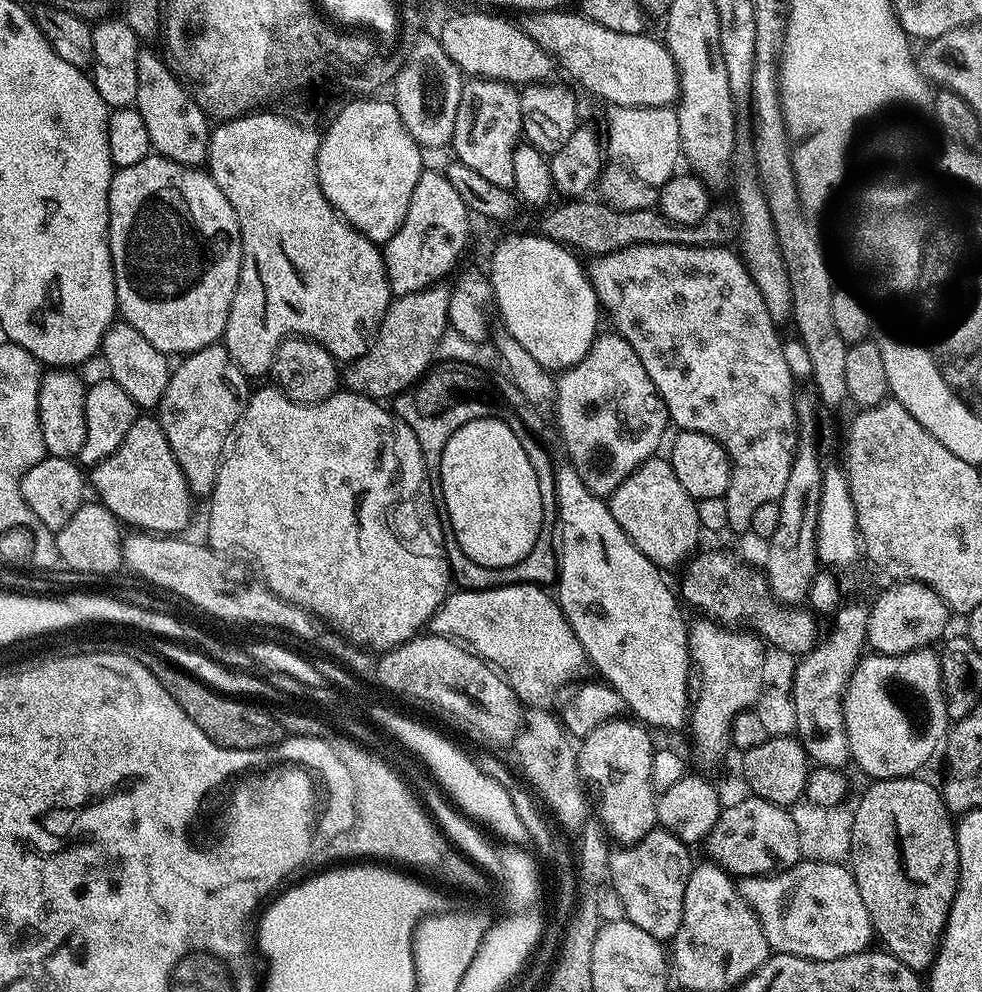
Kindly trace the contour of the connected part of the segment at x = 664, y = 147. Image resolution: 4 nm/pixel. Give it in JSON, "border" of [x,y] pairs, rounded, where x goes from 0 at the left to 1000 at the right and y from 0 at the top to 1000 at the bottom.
{"border":[[[687,108],[674,109],[627,109],[617,133],[617,145],[644,173],[660,185],[671,188],[689,176],[688,164],[693,164],[690,119]]]}

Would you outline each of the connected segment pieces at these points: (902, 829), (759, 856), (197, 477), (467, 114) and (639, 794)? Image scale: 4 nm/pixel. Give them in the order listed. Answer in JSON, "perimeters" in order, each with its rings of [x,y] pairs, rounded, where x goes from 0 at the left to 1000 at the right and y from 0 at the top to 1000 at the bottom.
{"perimeters":[[[[920,782],[885,789],[876,811],[871,811],[868,821],[866,874],[874,889],[874,901],[878,901],[878,909],[882,909],[888,939],[900,951],[897,953],[923,974],[945,978],[953,967],[961,938],[965,934],[965,918],[978,890],[978,862],[971,827],[958,795],[937,785]]],[[[765,800],[759,803],[742,815],[740,811],[731,829],[727,829],[719,846],[720,866],[749,885],[781,883],[789,875],[797,877],[814,871],[817,866],[815,850],[805,818],[776,803]]],[[[221,345],[201,355],[192,355],[183,368],[174,372],[171,388],[161,408],[161,422],[173,446],[173,454],[185,474],[197,501],[215,501],[222,482],[224,465],[234,441],[253,408],[254,380],[236,363],[227,346]]],[[[481,79],[470,91],[470,99],[466,103],[466,115],[462,119],[462,135],[460,136],[459,152],[464,152],[463,160],[473,164],[484,174],[491,175],[496,182],[504,188],[523,191],[523,155],[532,141],[532,107],[530,93],[515,81],[494,81]]],[[[628,724],[611,730],[600,742],[594,743],[589,750],[587,772],[591,776],[592,783],[597,787],[598,793],[602,797],[603,794],[607,797],[606,822],[607,819],[611,822],[609,827],[616,840],[631,853],[649,851],[654,845],[658,845],[658,841],[662,841],[665,835],[669,834],[669,799],[664,797],[664,789],[662,788],[662,768],[664,767],[666,749],[664,750],[659,737],[661,738],[661,735],[647,725]]]]}

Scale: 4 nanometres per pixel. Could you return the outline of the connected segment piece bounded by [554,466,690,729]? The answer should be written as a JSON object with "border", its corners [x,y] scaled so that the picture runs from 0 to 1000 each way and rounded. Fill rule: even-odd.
{"border":[[[581,470],[573,471],[566,472],[566,538],[564,541],[568,594],[570,593],[570,601],[568,600],[570,613],[580,627],[589,647],[595,652],[595,660],[601,666],[602,672],[604,669],[616,681],[612,682],[617,686],[620,694],[624,694],[634,704],[636,715],[649,727],[655,728],[665,735],[667,735],[666,733],[692,734],[696,730],[698,733],[703,722],[703,698],[701,702],[701,673],[703,677],[701,635],[703,629],[700,624],[697,626],[697,621],[692,618],[692,613],[695,614],[693,606],[685,594],[685,598],[680,594],[680,589],[676,586],[677,578],[674,574],[666,567],[662,567],[662,563],[658,563],[658,558],[654,558],[654,554],[650,554],[650,550],[646,550],[646,546],[642,546],[642,542],[633,534],[633,530],[629,530],[629,526],[625,526],[625,518],[619,512],[618,507],[612,501],[606,500],[601,494],[597,494],[593,482],[589,482],[589,478]]]}

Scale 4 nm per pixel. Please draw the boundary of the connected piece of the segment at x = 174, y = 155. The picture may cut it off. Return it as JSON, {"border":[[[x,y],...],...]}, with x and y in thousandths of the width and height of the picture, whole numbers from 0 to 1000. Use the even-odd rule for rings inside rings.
{"border":[[[151,50],[141,54],[141,95],[136,107],[145,115],[145,123],[149,123],[149,135],[153,135],[158,156],[168,157],[182,165],[207,166],[212,160],[214,136],[209,110],[188,88],[184,78],[175,72],[172,61],[164,56]]]}

